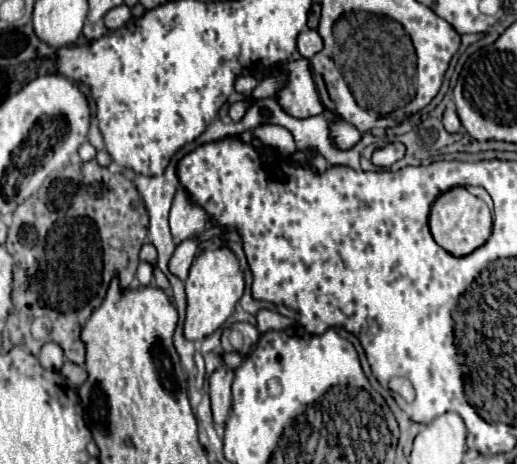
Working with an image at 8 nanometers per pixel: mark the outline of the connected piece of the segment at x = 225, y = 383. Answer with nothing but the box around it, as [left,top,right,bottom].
[209,364,233,426]

